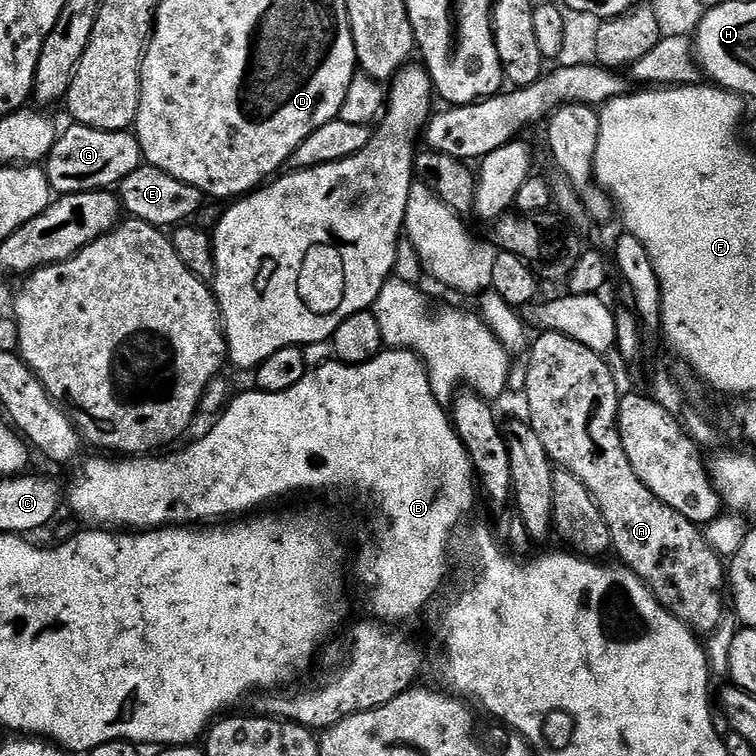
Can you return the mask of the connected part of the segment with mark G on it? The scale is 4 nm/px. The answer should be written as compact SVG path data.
M73 123L71 127L65 132L63 129L57 135L43 165L53 193L112 190L120 185L126 174L134 174L134 170L140 167L142 163L140 144L131 131L103 132L78 123Z

